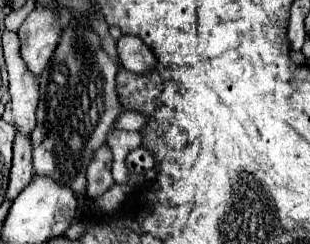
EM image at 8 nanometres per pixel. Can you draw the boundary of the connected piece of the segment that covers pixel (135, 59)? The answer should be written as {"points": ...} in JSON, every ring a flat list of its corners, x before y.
{"points":[[123,35,117,41,117,51,123,67,131,73,145,75,147,71,151,71,151,67,155,67,155,53,151,51,151,47,147,47,133,35]]}

